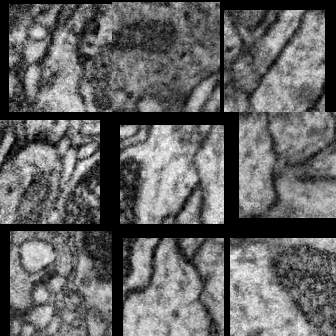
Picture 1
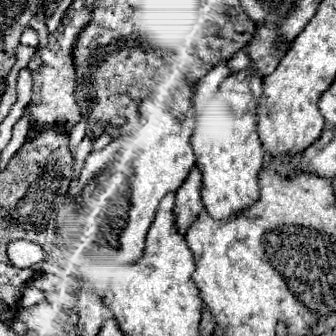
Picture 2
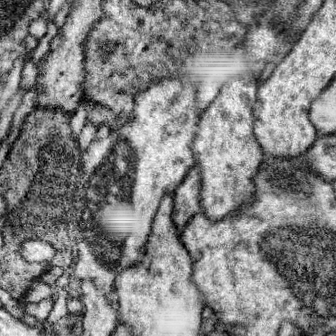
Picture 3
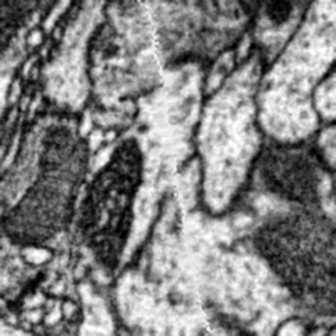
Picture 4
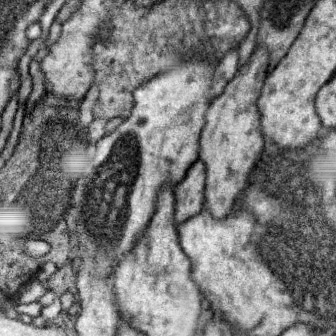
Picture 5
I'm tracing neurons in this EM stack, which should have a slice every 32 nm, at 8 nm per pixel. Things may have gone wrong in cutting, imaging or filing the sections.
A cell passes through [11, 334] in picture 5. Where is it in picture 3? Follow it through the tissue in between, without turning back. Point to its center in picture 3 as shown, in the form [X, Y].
[4, 331]

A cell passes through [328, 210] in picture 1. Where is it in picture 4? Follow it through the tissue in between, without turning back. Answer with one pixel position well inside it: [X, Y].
[286, 249]

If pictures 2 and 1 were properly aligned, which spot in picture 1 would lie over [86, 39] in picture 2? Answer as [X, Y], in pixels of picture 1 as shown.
[99, 34]

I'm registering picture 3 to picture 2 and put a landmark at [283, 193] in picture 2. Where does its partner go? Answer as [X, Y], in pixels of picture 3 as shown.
[285, 197]

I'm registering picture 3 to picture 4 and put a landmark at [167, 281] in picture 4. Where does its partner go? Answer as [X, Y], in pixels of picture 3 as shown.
[168, 272]

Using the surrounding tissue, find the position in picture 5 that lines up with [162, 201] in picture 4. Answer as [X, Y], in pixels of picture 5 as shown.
[160, 195]

